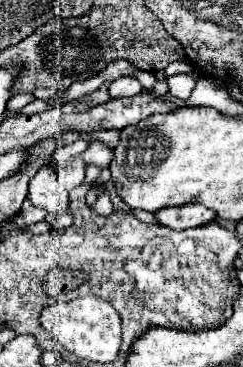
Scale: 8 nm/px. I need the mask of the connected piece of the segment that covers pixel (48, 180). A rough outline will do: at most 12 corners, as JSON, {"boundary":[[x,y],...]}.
{"boundary":[[51,165],[29,181],[27,199],[51,213],[69,207],[67,189]]}

